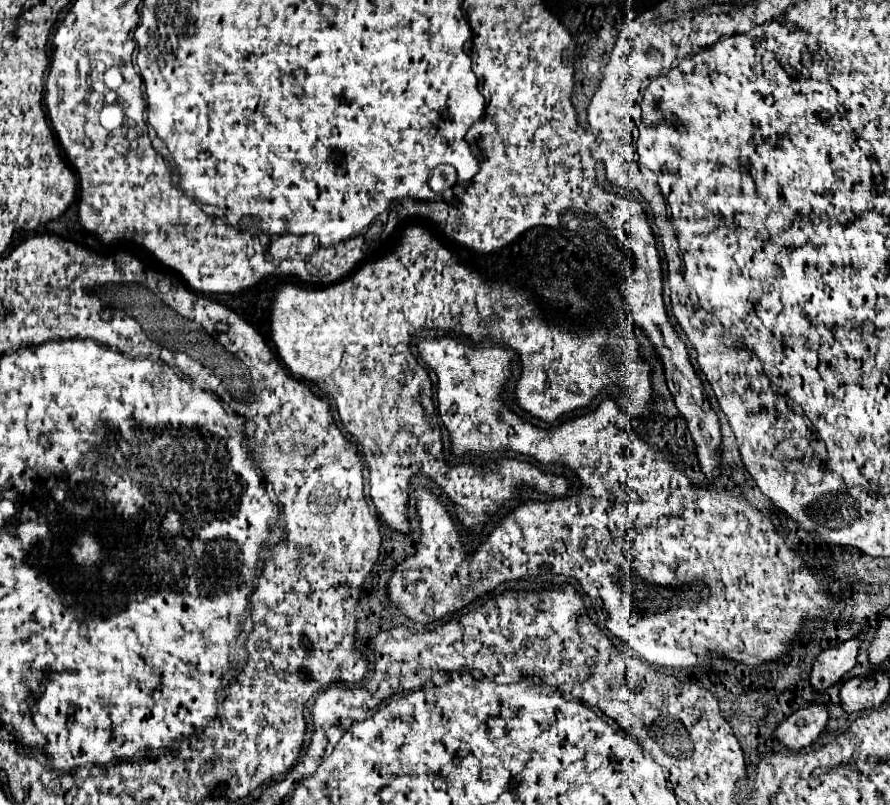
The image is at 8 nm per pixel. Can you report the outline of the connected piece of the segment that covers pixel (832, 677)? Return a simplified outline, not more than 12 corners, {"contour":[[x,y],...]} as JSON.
{"contour":[[860,639],[822,651],[810,671],[814,691],[826,691],[856,665]]}

